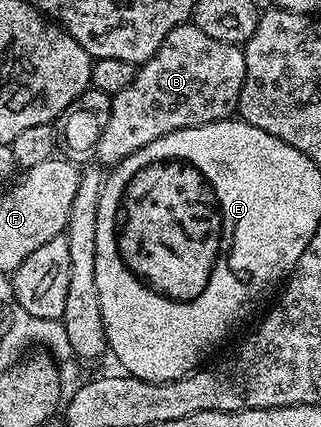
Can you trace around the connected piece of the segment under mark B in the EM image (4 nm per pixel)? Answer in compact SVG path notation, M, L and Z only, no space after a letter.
M191 21L175 27L169 37L161 41L157 53L150 61L136 70L133 81L125 85L121 93L111 96L109 121L97 141L94 158L100 159L100 164L114 165L120 163L129 153L149 145L149 141L155 141L165 133L232 118L239 109L239 94L244 81L245 57L242 46L213 41L213 37L201 33L201 29L197 29Z

